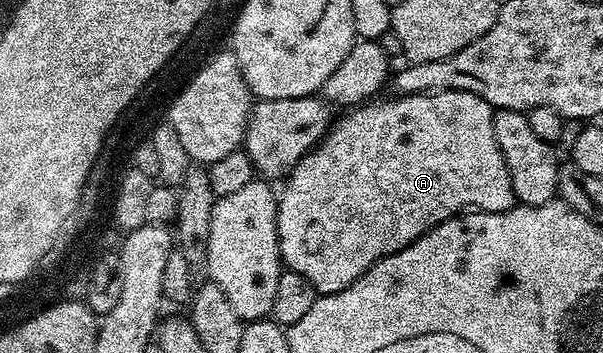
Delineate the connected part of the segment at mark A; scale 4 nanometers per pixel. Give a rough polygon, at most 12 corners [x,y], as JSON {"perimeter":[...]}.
{"perimeter":[[466,91],[346,110],[279,191],[318,295],[514,206]]}

